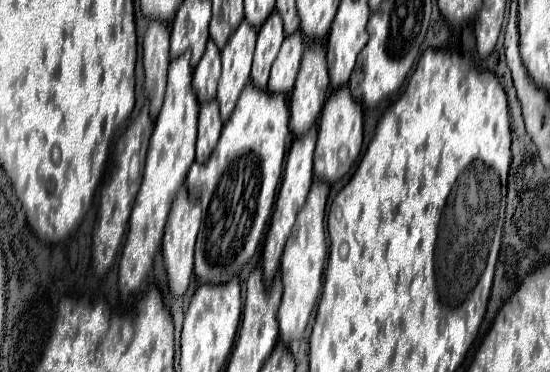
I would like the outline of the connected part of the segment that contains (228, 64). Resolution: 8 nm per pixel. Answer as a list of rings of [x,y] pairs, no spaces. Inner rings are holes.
[[[241,21],[221,51],[223,71],[219,77],[217,101],[221,107],[223,121],[229,119],[241,89],[249,83],[255,39],[257,39],[257,31],[247,21]]]

